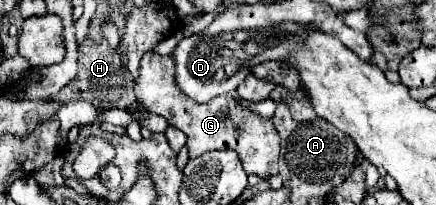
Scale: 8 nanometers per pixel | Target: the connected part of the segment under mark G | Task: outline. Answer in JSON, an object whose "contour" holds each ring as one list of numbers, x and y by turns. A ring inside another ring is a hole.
{"contour":[[153,52,143,54,139,76,135,80,135,96,149,112,155,112,167,118,169,124,187,134,189,160,197,158,209,150,235,150,243,162,247,174,257,174,269,178,277,174,277,160,281,152,281,136,273,128,271,118,263,118,257,112,251,112,247,106,241,106,233,96,217,96,207,104,199,104,185,96,173,80,173,60,171,56,159,56]]}

